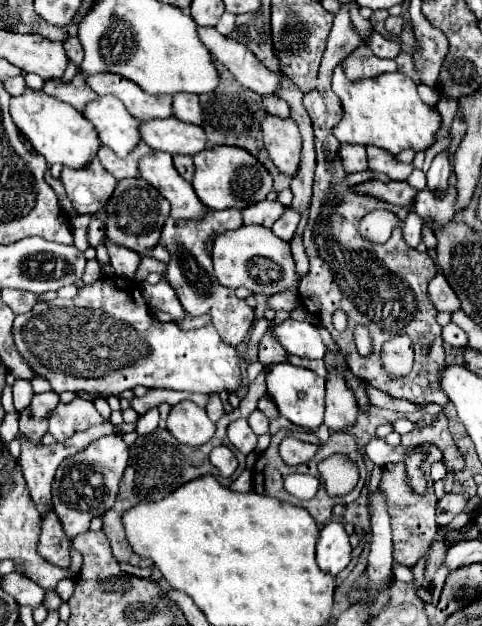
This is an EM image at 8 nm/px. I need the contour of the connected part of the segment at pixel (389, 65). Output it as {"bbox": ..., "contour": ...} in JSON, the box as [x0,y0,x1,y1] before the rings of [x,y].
{"bbox":[343,44,397,82],"contour":[[[361,44],[343,60],[343,68],[345,68],[345,76],[355,82],[355,80],[381,76],[385,72],[395,72],[397,64],[395,60],[377,58],[367,44]]]}

